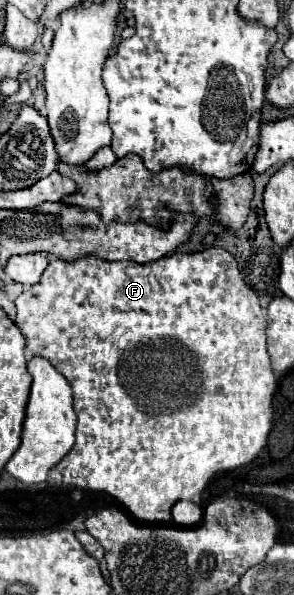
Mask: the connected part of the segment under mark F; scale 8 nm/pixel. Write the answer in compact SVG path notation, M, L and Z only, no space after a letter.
M210 246L197 253L173 253L155 263L139 265L135 261L103 261L85 257L75 263L53 259L43 271L41 281L25 289L17 301L17 327L27 337L27 347L35 357L45 357L69 381L73 389L73 409L77 415L77 431L73 449L57 463L65 485L87 491L103 491L121 501L127 511L145 523L169 523L171 507L177 501L193 501L201 505L202 493L211 479L221 471L237 469L251 463L267 443L273 419L273 393L277 379L267 353L267 321L255 291L243 281L237 261L221 247Z

